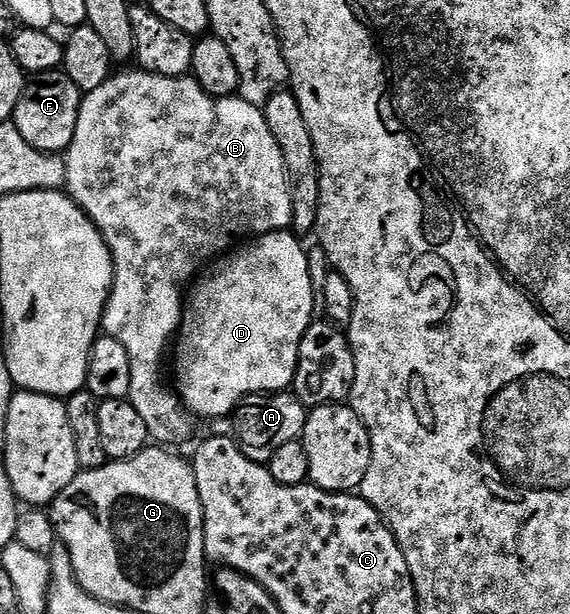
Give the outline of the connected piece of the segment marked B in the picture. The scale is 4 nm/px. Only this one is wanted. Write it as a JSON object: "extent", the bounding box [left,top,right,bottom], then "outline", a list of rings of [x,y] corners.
{"extent":[64,67,293,447],"outline":[[[140,67],[132,68],[125,69],[122,73],[114,72],[103,83],[103,87],[95,87],[95,91],[82,96],[79,123],[75,123],[75,139],[71,139],[64,154],[64,188],[73,202],[95,223],[113,256],[113,291],[105,304],[101,327],[104,336],[114,337],[116,341],[123,343],[123,347],[127,347],[127,359],[131,359],[131,391],[127,399],[147,422],[147,431],[154,442],[165,447],[177,447],[173,445],[187,440],[192,435],[195,417],[185,408],[180,396],[170,386],[169,390],[161,382],[161,356],[168,345],[170,348],[178,329],[181,328],[181,310],[187,296],[187,286],[214,258],[230,248],[229,241],[236,242],[238,239],[252,239],[262,233],[288,230],[293,223],[293,200],[283,151],[279,151],[279,143],[275,143],[275,135],[271,135],[271,127],[267,127],[267,119],[260,108],[245,102],[238,95],[212,97],[210,93],[203,91],[203,87],[191,75],[168,77],[149,73]]]}

